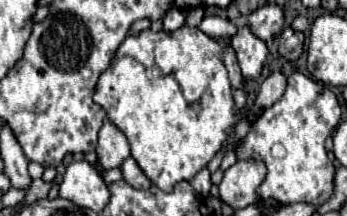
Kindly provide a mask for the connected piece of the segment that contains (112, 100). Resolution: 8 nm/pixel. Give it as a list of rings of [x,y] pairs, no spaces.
[[[184,24],[180,30],[176,32],[152,32],[152,30],[144,30],[140,32],[138,36],[126,36],[126,40],[120,44],[116,56],[112,58],[110,66],[106,68],[106,72],[100,76],[98,80],[98,88],[96,88],[96,94],[94,94],[94,102],[100,104],[108,118],[126,134],[128,142],[130,142],[130,148],[132,148],[132,158],[138,162],[138,166],[144,170],[144,174],[150,178],[150,182],[154,186],[158,186],[160,190],[174,190],[174,186],[182,180],[192,180],[202,168],[208,166],[208,162],[216,156],[216,152],[230,140],[232,132],[234,132],[234,98],[232,98],[232,86],[230,86],[230,80],[228,80],[228,72],[222,64],[222,44],[208,38],[204,32],[200,32],[198,28],[192,28],[188,24]]]

